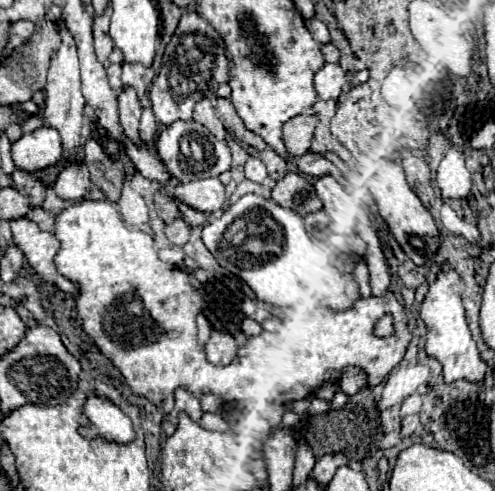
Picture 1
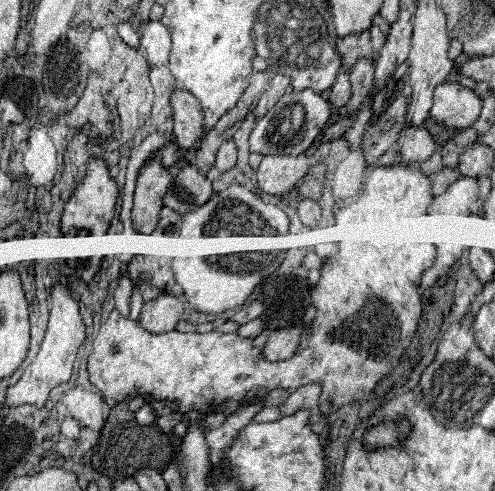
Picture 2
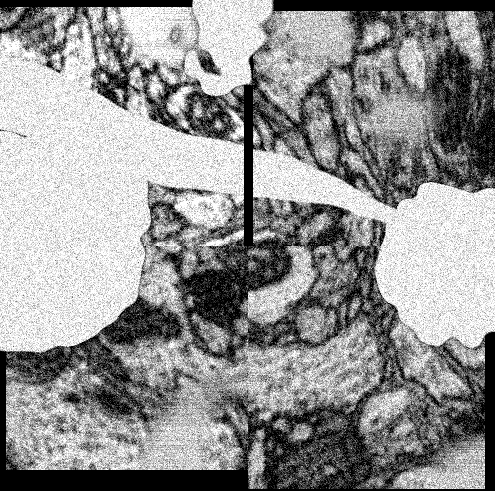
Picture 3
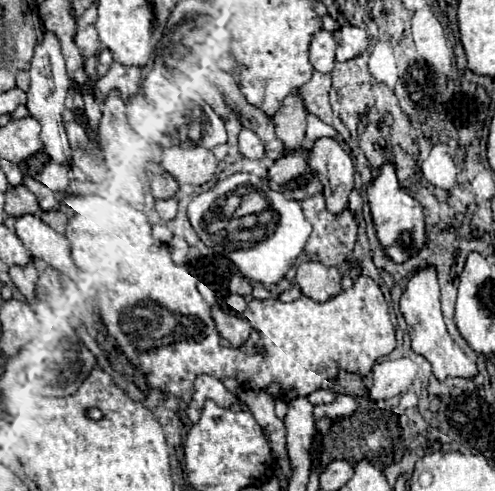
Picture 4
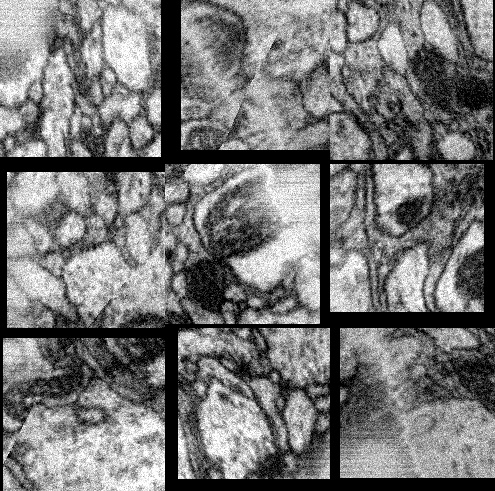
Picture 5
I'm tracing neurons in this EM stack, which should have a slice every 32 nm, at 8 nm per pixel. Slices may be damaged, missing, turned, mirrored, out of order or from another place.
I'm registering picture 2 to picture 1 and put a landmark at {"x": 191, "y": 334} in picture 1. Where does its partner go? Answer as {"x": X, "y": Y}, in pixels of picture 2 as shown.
{"x": 317, "y": 333}

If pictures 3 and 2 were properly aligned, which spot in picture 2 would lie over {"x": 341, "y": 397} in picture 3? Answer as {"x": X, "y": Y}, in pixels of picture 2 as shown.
{"x": 120, "y": 387}

